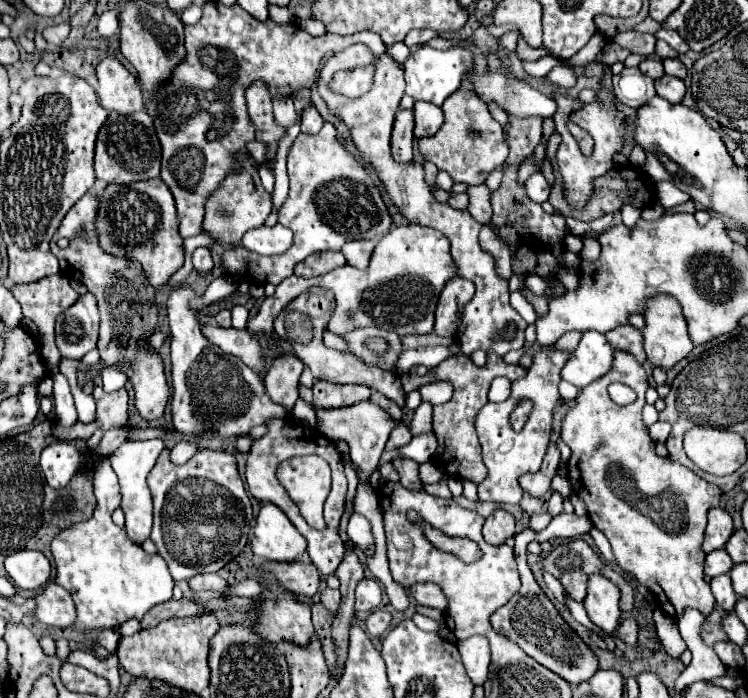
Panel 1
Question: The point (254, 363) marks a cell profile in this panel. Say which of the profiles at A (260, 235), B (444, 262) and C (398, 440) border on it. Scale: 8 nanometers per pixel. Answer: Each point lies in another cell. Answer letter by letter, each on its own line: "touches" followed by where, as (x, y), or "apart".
A: apart
B: touches (251, 331)
C: apart

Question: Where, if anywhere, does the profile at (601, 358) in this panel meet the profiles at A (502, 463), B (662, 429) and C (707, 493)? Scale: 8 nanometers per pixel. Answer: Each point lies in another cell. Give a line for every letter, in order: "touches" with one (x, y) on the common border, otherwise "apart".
A: touches (563, 365)
B: apart
C: touches (603, 374)

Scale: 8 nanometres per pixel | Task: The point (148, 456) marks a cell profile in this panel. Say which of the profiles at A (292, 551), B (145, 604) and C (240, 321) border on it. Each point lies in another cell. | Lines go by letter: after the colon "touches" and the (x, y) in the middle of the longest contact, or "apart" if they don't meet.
A: apart
B: touches (118, 481)
C: apart

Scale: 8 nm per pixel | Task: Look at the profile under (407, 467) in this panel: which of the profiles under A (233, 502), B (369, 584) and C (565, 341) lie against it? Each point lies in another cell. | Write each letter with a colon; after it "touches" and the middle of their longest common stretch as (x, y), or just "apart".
A: apart
B: apart
C: apart

